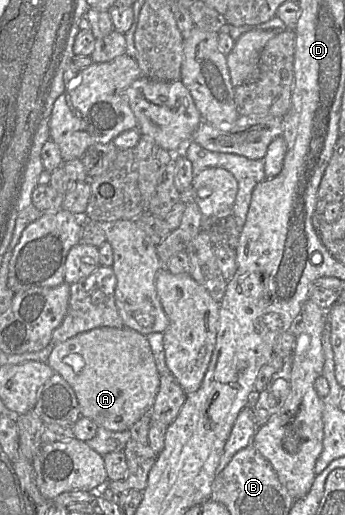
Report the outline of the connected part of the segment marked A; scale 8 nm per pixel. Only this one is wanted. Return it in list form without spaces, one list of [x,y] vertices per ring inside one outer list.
[[[127,327],[94,328],[57,343],[48,357],[47,364],[73,389],[81,417],[86,417],[98,427],[113,432],[130,430],[143,415],[149,414],[160,385],[161,376],[146,336]]]

